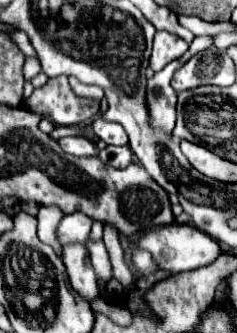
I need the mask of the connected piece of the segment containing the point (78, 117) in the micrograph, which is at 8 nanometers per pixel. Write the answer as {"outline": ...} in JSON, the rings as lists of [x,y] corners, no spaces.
{"outline":[[[60,75],[48,79],[44,87],[34,89],[34,93],[24,101],[24,107],[40,117],[52,119],[56,125],[78,125],[90,121],[90,107],[94,107],[94,113],[98,113],[100,101],[74,95],[68,77]]]}

